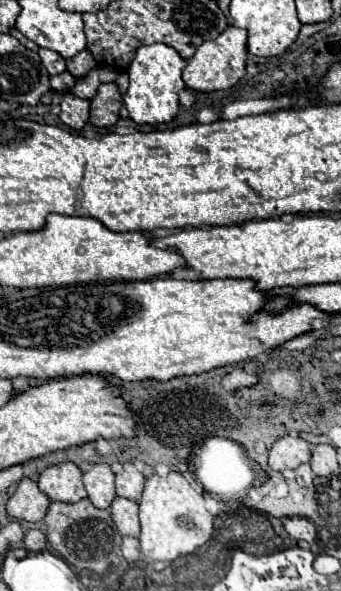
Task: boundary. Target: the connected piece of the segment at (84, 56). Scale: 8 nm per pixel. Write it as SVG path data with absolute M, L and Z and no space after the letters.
M86 49L66 61L66 69L68 69L74 77L84 77L84 75L86 75L90 69L94 69L94 67L96 67L96 61L94 61L94 57L90 55L90 51L86 51Z

